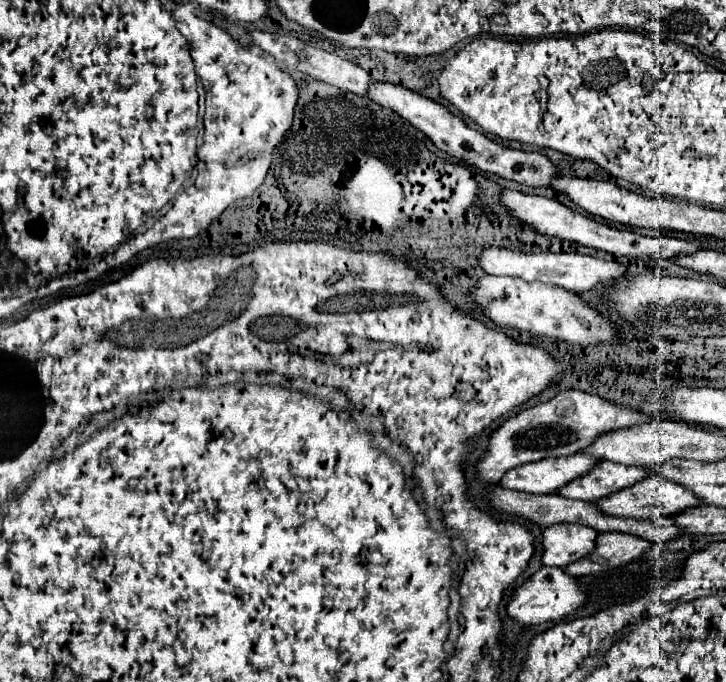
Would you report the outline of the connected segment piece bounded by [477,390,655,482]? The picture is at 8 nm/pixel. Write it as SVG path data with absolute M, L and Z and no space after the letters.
M581 390L559 392L553 400L527 408L521 414L509 418L505 424L501 424L501 428L493 432L489 440L489 450L477 464L477 472L485 482L499 482L501 476L515 466L537 462L549 456L577 454L585 450L587 446L591 446L595 438L603 434L629 428L629 426L647 424L653 420L655 418L649 414L613 404L609 400L603 400L599 396L593 396Z

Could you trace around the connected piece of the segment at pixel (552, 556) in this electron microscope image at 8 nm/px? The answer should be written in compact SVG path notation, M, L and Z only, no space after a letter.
M553 524L543 530L543 564L567 566L595 550L597 530L583 524Z

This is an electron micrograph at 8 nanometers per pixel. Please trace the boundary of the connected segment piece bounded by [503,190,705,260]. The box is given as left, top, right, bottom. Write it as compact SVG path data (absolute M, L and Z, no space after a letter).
M505 190L503 192L503 204L507 208L513 208L513 212L517 212L517 216L521 216L521 220L525 220L525 224L533 224L533 228L537 228L537 232L547 234L547 236L557 236L563 240L571 240L577 242L581 246L587 248L595 248L595 250L603 250L609 252L613 256L627 256L627 258L653 258L657 254L665 252L665 258L677 258L677 256L691 256L699 250L705 250L699 244L687 242L687 240L677 240L677 238L649 238L649 236L641 236L637 232L631 230L617 230L611 228L607 224L601 224L597 220L591 220L579 212L573 212L571 208L563 206L561 202L553 200L553 198L545 198L545 196L529 196L529 194L521 194L515 190Z

